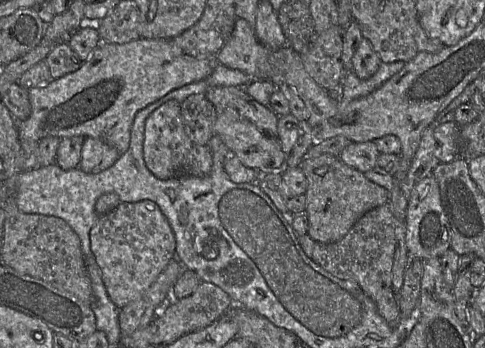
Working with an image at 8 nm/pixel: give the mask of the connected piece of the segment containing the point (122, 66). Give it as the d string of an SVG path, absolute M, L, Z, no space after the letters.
M138 38L125 44L101 43L75 72L53 79L45 85L28 89L31 114L27 119L18 121L19 141L39 142L47 136L57 136L61 139L73 136L92 137L116 148L122 155L129 148L131 128L140 110L155 103L172 90L206 80L218 64L220 63L216 56L197 58L186 54L172 38Z

